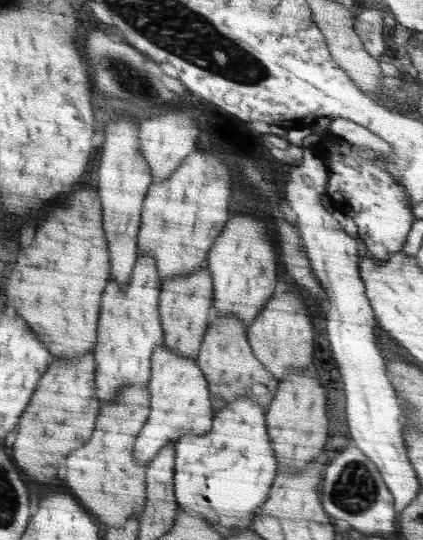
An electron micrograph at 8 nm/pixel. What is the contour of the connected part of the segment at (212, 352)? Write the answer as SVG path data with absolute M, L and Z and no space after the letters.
M213 314L203 334L196 362L209 383L209 399L214 413L241 396L249 396L261 405L265 412L268 411L279 382L253 355L248 342L248 328L241 318L233 314L219 317Z

